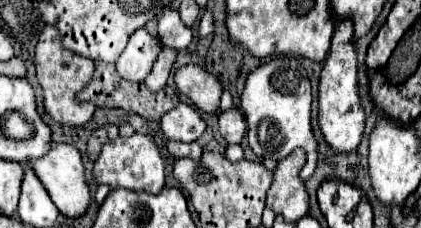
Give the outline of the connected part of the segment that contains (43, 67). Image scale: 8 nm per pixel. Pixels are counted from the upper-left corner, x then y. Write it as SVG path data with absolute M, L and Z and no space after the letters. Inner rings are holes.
M46 25L40 33L36 53L34 53L34 67L36 67L38 85L42 87L44 111L52 121L78 127L92 119L92 113L96 107L90 101L82 101L78 95L94 75L94 61L88 57L78 57L78 55L62 49L60 35L50 25Z

